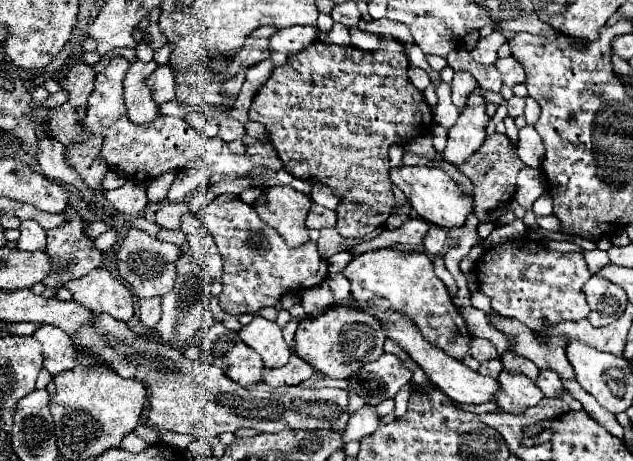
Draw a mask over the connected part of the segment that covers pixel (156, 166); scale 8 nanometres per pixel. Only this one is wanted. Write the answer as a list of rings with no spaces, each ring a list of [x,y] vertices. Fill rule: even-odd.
[[[116,56],[108,62],[104,72],[96,74],[96,86],[88,100],[88,112],[86,112],[86,132],[90,134],[104,134],[104,146],[102,146],[102,158],[108,166],[116,166],[116,170],[124,170],[124,174],[130,180],[146,182],[152,180],[164,172],[170,170],[184,170],[184,168],[202,168],[208,166],[218,174],[224,176],[244,176],[254,170],[282,170],[282,162],[278,158],[262,158],[262,156],[248,156],[248,154],[236,154],[228,148],[224,140],[210,138],[206,140],[200,136],[192,126],[188,126],[182,118],[162,116],[158,114],[156,122],[152,126],[136,126],[128,120],[124,110],[124,86],[122,80],[126,76],[126,70],[130,68],[130,62],[122,56]]]

